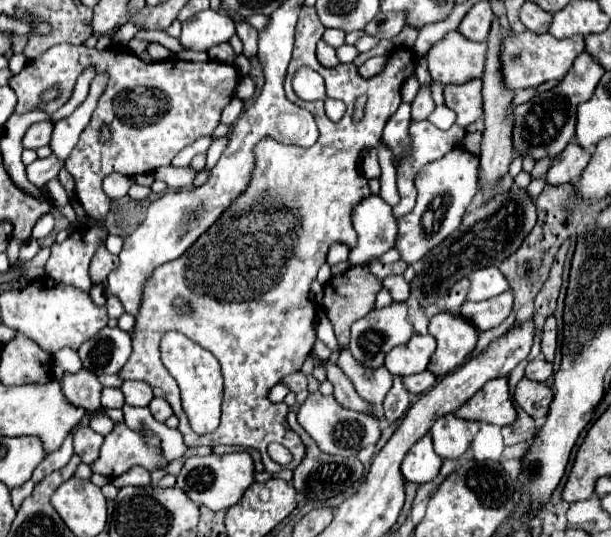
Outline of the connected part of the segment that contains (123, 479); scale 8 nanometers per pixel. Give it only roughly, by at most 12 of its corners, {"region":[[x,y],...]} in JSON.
{"region":[[133,467],[115,477],[117,489],[125,485],[147,487],[151,475],[143,467]]}

